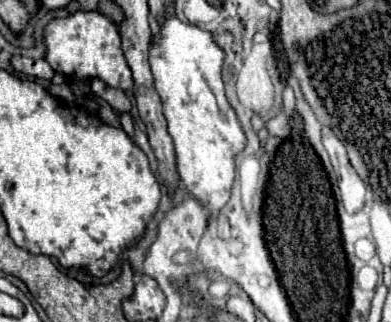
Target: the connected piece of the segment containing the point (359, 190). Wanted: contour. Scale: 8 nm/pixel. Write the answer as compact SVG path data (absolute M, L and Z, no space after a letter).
M323 126L321 138L323 138L325 150L329 152L331 164L335 168L345 210L347 212L361 210L363 204L365 204L367 188L365 188L365 182L357 176L355 168L349 164L349 156L345 152L345 144L341 144L341 140L337 140L337 136L333 136L333 130L329 126Z

